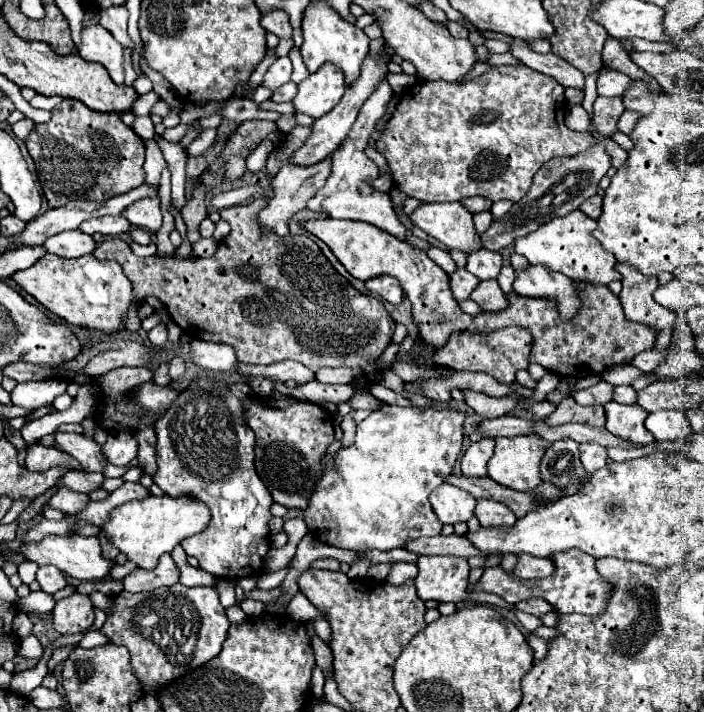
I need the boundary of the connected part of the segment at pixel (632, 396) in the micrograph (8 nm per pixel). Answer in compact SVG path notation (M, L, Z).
M615 386L615 402L635 404L637 402L637 392L631 386Z

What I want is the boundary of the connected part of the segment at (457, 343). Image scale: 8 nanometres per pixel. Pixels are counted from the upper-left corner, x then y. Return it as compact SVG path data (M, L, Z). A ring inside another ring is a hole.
M503 328L501 332L491 334L469 334L469 332L455 332L443 348L437 348L429 360L429 364L445 366L451 370L473 370L473 372L487 372L497 378L501 384L515 382L515 372L525 370L529 366L527 356L531 350L531 334L523 328Z

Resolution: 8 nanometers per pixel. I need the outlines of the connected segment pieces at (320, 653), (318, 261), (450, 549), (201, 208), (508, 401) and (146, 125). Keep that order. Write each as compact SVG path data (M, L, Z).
M307 622L307 630L311 634L313 640L313 650L315 650L315 658L317 658L317 666L323 670L323 674L329 678L333 674L333 656L331 656L331 648L325 640L321 640L319 636L315 636L313 624Z
M257 198L253 204L220 210L231 232L219 242L211 258L139 258L119 238L97 244L93 256L119 262L133 282L133 302L127 316L123 316L123 328L129 332L139 330L137 310L147 296L155 296L167 306L173 322L183 332L189 332L191 338L231 344L245 364L267 366L297 360L313 372L323 366L365 368L367 376L361 380L369 382L373 378L369 368L389 346L395 322L381 300L357 292L305 234L289 234L287 246L285 238L275 234L259 236L255 214L265 204L265 198Z
M451 534L451 536L431 536L431 538L419 538L419 540L409 540L405 544L407 550L417 552L417 554L451 554L451 556L465 556L465 540L461 542L461 536Z
M191 200L189 204L185 204L185 208L181 210L181 216L183 216L183 222L187 226L187 238L191 244L195 244L197 240L201 240L201 234L199 234L199 222L205 218L205 200Z
M463 390L467 396L467 404L481 414L483 418L495 418L495 416L503 416L507 412L511 412L515 408L513 404L513 396L503 396L503 398L491 398L479 392L471 392L471 390Z
M136 116L133 123L133 130L143 139L154 138L155 129L150 116Z

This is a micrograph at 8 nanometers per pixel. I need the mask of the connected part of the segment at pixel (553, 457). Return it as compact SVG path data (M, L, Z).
M563 438L553 442L541 460L541 480L549 480L561 486L567 494L581 490L589 478L579 460L579 442Z

